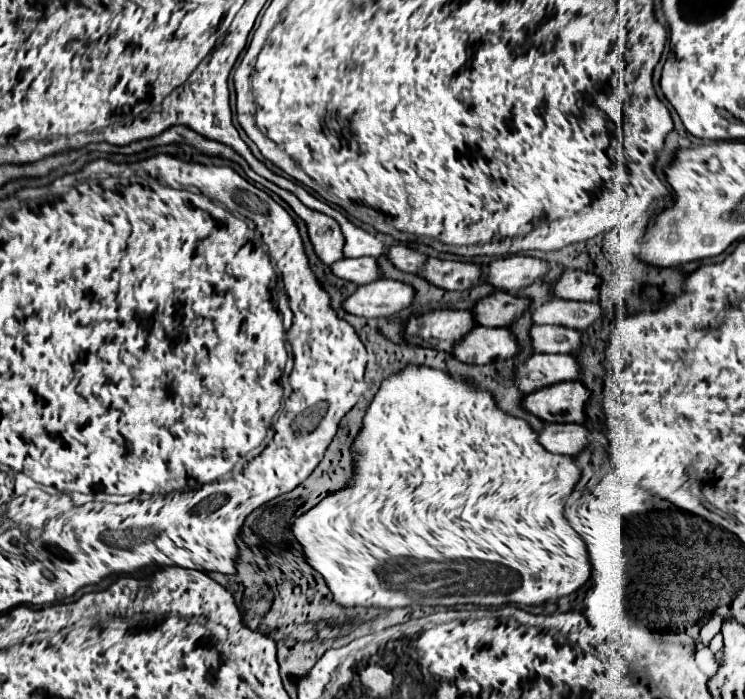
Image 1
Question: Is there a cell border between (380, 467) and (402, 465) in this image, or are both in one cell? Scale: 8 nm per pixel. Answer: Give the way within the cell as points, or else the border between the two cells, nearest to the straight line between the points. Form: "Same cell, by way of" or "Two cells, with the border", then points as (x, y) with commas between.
Same cell, by way of (391, 469)

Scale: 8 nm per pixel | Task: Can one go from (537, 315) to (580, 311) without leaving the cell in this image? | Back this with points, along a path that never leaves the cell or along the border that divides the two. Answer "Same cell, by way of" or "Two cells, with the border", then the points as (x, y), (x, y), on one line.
Same cell, by way of (558, 307)

